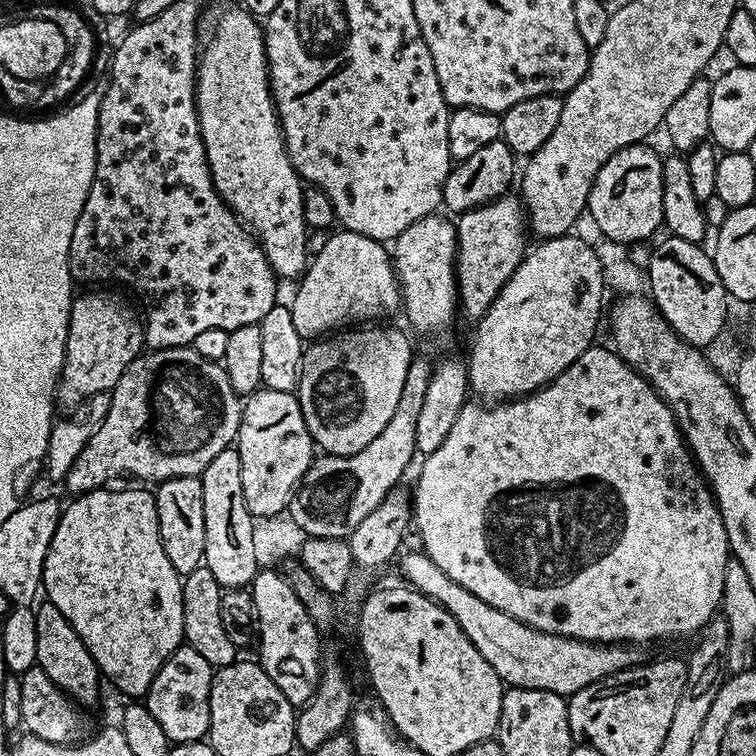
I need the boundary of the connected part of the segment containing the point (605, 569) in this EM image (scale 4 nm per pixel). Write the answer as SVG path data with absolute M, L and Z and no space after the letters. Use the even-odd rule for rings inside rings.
M593 346L588 348L582 355L572 363L558 378L554 378L549 384L537 392L529 392L526 396L521 396L515 400L505 400L485 406L480 402L469 402L462 406L462 410L455 420L454 426L450 426L450 434L446 434L446 442L438 446L429 456L423 457L424 465L420 468L420 477L416 480L416 492L414 491L414 528L420 531L422 551L433 560L458 586L466 586L470 594L478 594L482 602L490 602L498 610L518 618L524 624L529 624L531 628L537 628L550 634L559 636L569 636L579 640L589 640L595 644L631 644L633 646L648 646L651 640L672 640L675 636L688 636L699 633L704 625L717 615L721 607L723 598L723 584L726 582L726 568L730 557L728 546L728 535L726 526L722 522L720 508L716 505L716 497L712 495L712 489L708 487L708 482L704 478L700 466L696 462L696 457L692 455L687 444L684 443L684 435L680 432L680 425L676 422L676 415L673 414L670 405L660 397L659 392L652 387L652 383L645 376L640 375L635 368L624 361L611 347L599 348Z

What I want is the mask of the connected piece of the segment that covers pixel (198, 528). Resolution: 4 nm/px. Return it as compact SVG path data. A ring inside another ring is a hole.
M179 476L161 480L155 485L158 530L162 550L170 558L170 566L183 578L190 570L198 570L204 562L206 550L206 514L202 514L202 482L199 476Z

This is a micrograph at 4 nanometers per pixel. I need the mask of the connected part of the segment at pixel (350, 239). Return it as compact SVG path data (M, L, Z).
M336 230L329 235L326 246L311 257L296 286L290 307L294 330L298 330L305 342L349 326L383 321L380 320L383 316L390 315L395 308L397 311L402 304L400 283L396 280L389 249L379 240L366 238L366 234L347 230Z

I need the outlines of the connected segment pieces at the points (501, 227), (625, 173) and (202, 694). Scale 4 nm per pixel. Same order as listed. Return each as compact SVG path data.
M516 194L500 196L469 212L459 213L456 226L456 286L462 312L475 322L492 305L514 270L524 260L526 217Z
M643 143L631 144L610 157L598 170L590 190L587 210L598 222L606 238L624 245L648 240L664 223L662 214L662 170L664 160L656 157Z
M181 646L166 658L158 670L154 682L148 688L146 703L150 714L166 730L166 738L172 744L189 744L195 740L204 740L210 726L210 690L214 669L198 650Z

